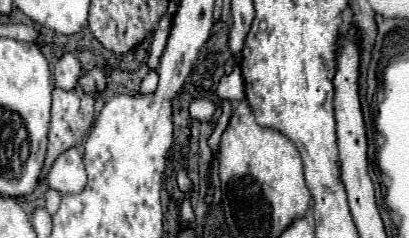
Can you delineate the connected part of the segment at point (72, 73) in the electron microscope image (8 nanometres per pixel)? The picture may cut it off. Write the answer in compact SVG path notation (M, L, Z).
M64 54L54 66L54 84L62 90L72 90L82 74L80 60L74 54Z

